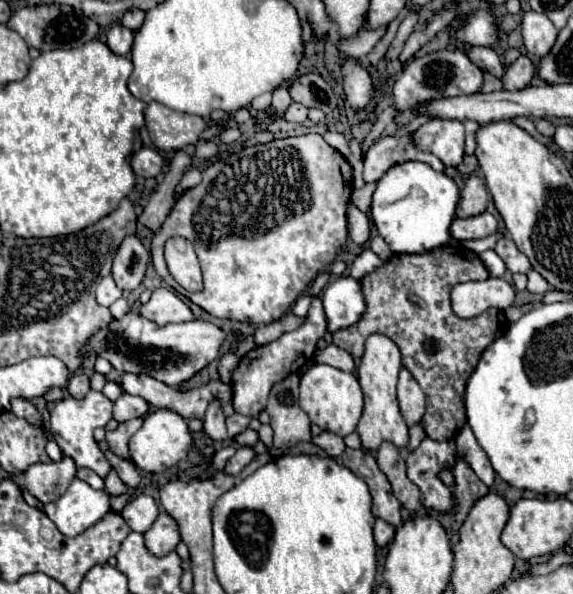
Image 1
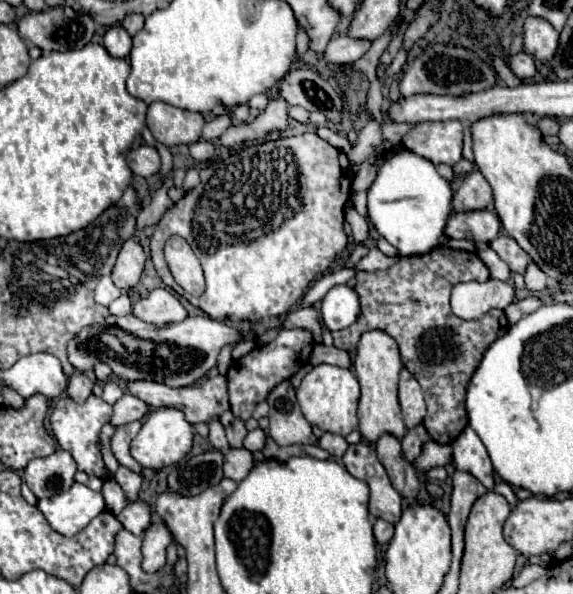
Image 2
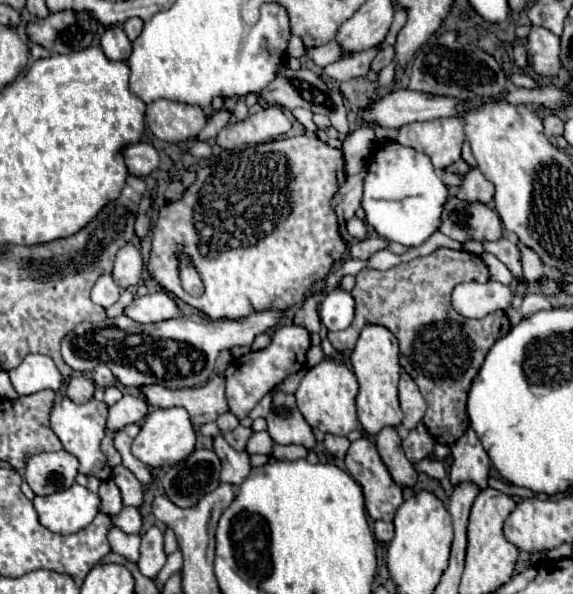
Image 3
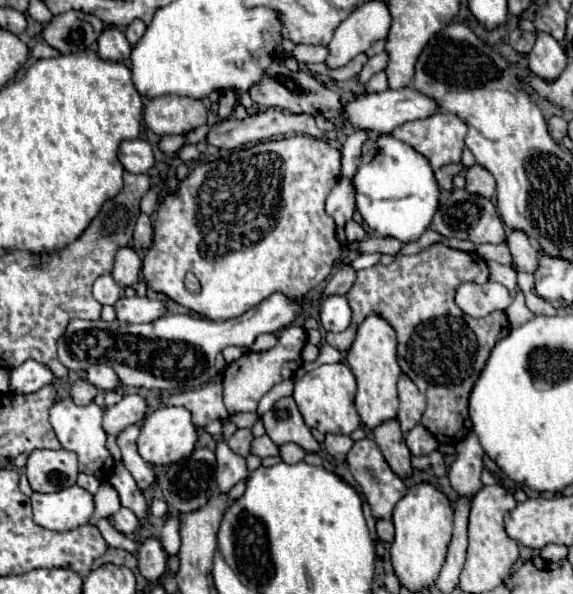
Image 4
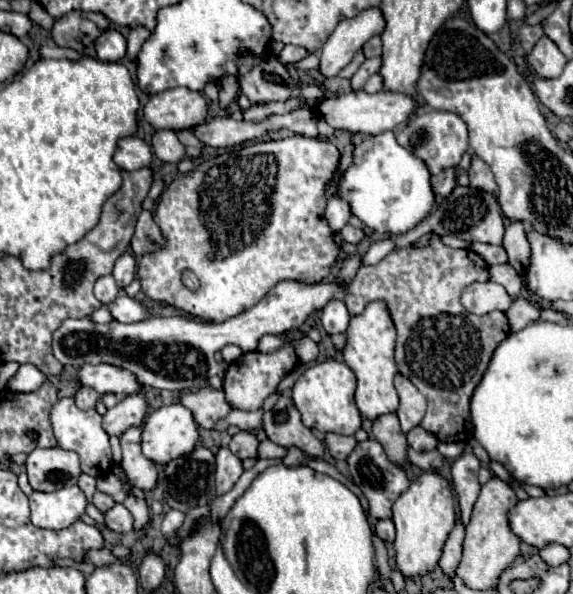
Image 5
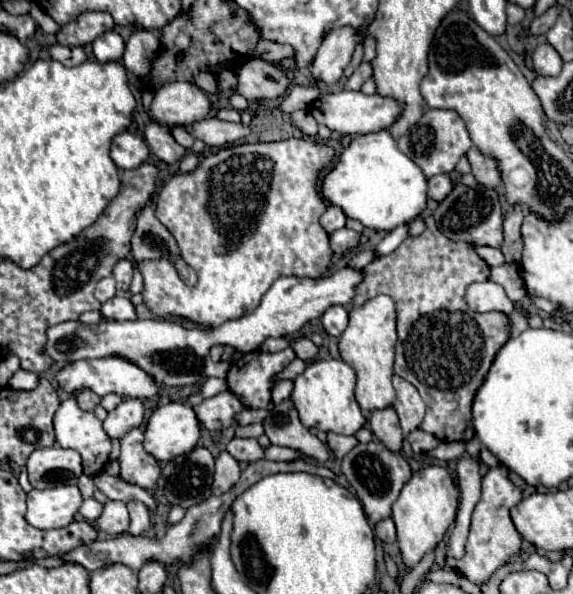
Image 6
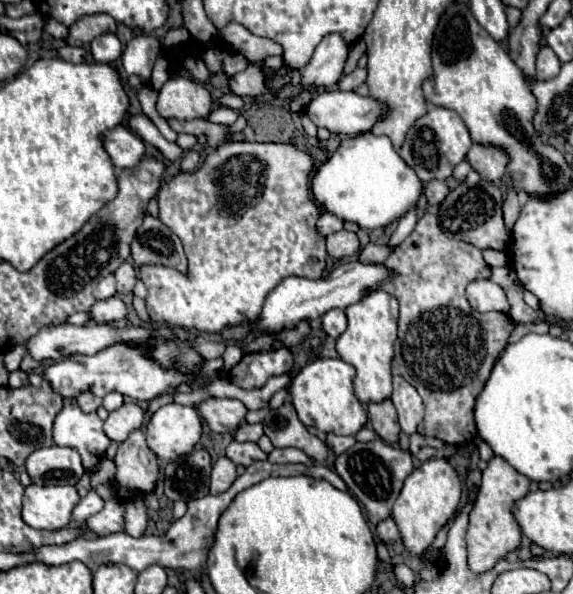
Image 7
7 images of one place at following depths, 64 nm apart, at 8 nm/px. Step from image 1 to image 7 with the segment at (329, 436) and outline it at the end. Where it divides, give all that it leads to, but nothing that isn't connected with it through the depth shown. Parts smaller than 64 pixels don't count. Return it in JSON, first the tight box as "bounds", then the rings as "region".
{"bounds":[326,434,356,454],"region":[[[328,434],[326,444],[334,450],[334,454],[342,454],[346,452],[352,444],[356,444],[354,436],[338,436],[338,434]]]}

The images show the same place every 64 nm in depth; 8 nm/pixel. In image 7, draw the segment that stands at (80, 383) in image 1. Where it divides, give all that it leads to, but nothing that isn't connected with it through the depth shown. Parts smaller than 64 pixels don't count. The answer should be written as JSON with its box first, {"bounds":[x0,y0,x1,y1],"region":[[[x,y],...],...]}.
{"bounds":[76,392,102,412],"region":[[[82,392],[78,398],[76,398],[78,406],[82,412],[96,412],[98,406],[102,406],[102,398],[94,396],[92,392]]]}

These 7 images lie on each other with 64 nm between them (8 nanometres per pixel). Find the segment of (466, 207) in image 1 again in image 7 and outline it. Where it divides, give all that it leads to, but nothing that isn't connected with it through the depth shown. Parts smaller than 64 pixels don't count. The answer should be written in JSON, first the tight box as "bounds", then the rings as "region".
{"bounds":[468,142,508,182],"region":[[[474,142],[470,152],[468,152],[468,162],[486,180],[498,182],[506,174],[508,152],[504,152],[504,148],[496,148],[496,146],[486,146],[486,144],[476,144]]]}

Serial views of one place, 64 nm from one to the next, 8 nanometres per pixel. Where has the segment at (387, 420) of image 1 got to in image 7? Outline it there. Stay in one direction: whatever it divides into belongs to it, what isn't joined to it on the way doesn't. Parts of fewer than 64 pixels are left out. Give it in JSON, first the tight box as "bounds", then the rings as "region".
{"bounds":[336,290,398,402],"region":[[[376,290],[364,296],[358,304],[346,308],[348,328],[338,338],[336,350],[342,360],[354,364],[356,378],[354,378],[354,394],[360,402],[380,402],[392,394],[392,374],[390,374],[390,360],[394,356],[394,340],[396,340],[396,324],[398,324],[398,300],[384,292]]]}

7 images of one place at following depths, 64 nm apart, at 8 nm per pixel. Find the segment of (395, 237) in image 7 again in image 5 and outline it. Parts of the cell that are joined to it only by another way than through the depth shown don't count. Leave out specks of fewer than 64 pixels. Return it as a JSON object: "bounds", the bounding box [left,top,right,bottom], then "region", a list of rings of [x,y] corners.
{"bounds":[362,238,396,264],"region":[[[384,238],[384,240],[376,240],[370,250],[364,254],[362,258],[362,264],[378,264],[388,252],[392,252],[396,248],[394,240],[392,238]]]}

